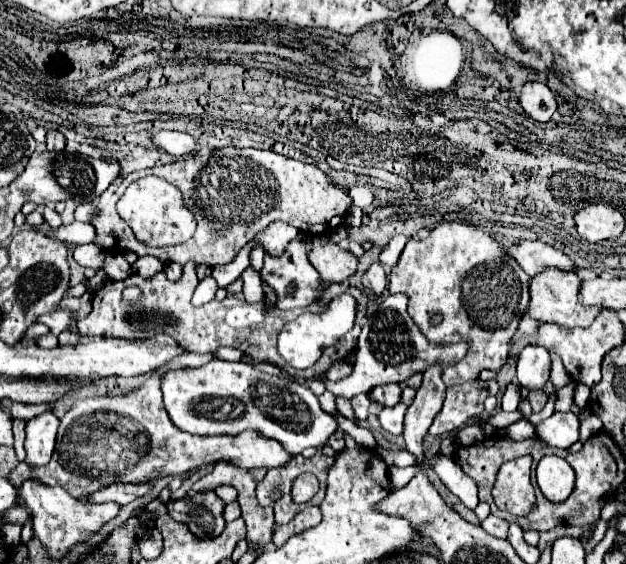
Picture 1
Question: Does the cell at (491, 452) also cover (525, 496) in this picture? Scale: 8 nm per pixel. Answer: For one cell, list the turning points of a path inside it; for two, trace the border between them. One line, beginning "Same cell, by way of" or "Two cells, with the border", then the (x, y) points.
Two cells, with the border (508, 514), (506, 511), (501, 511), (494, 504), (492, 490), (496, 483), (497, 473), (506, 462), (524, 456), (532, 457), (531, 468)

